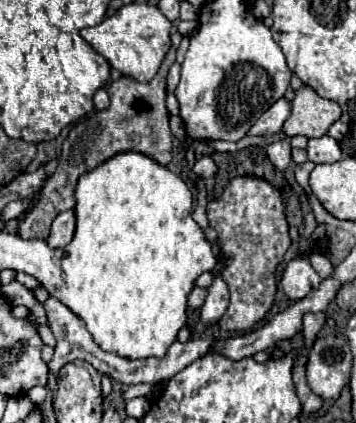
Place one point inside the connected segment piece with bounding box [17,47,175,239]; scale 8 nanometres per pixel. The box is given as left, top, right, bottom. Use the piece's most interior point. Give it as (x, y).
(137, 120)

